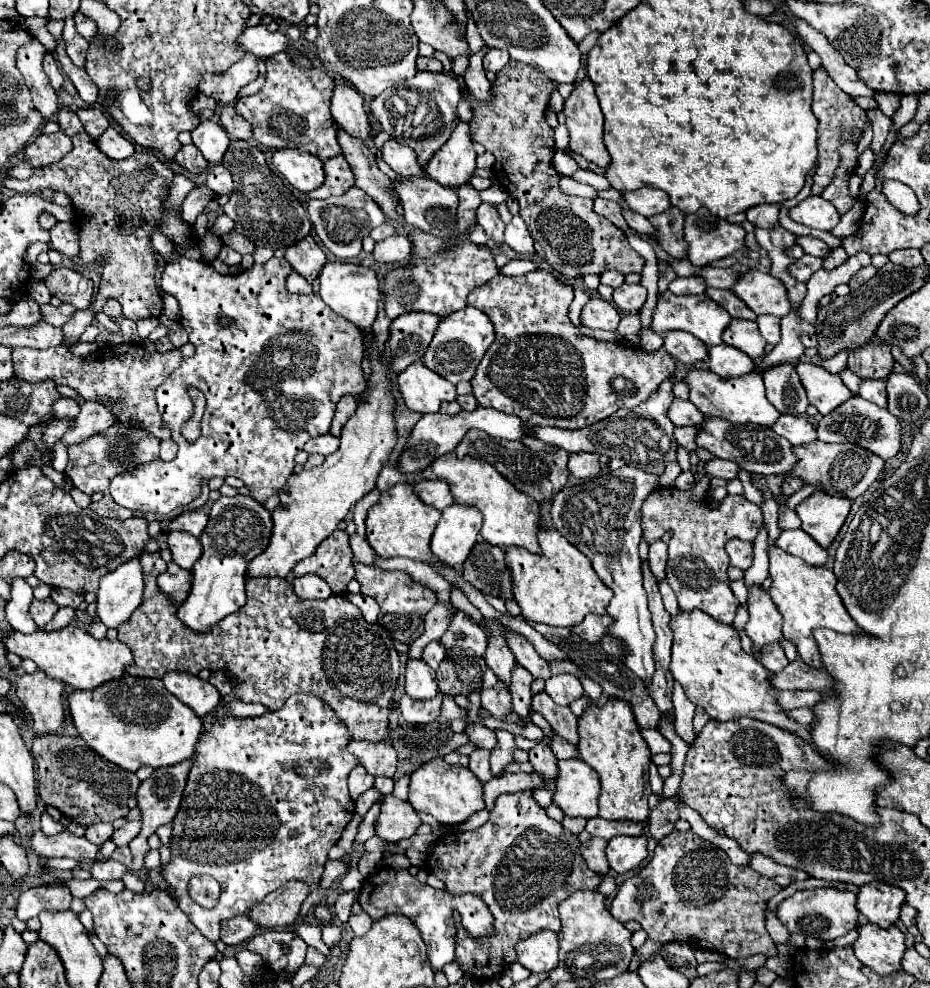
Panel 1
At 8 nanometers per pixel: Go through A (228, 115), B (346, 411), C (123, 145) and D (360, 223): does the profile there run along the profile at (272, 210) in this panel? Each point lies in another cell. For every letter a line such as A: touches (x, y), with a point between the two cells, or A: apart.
A: touches (240, 139)
B: apart
C: apart
D: touches (308, 216)

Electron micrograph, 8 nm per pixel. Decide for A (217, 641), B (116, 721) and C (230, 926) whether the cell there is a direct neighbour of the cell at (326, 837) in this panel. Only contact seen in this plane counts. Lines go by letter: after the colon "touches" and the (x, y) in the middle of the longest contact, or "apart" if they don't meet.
A: touches (325, 703)
B: touches (196, 743)
C: touches (225, 920)

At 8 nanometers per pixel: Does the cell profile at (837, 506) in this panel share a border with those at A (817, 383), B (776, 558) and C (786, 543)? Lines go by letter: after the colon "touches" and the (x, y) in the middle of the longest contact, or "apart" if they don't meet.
A: apart
B: apart
C: touches (813, 538)

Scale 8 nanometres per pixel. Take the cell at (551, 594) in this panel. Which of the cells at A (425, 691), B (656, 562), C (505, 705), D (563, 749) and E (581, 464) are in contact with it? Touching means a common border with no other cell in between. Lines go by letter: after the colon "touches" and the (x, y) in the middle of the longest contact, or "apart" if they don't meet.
A: apart
B: apart
C: apart
D: apart
E: apart

